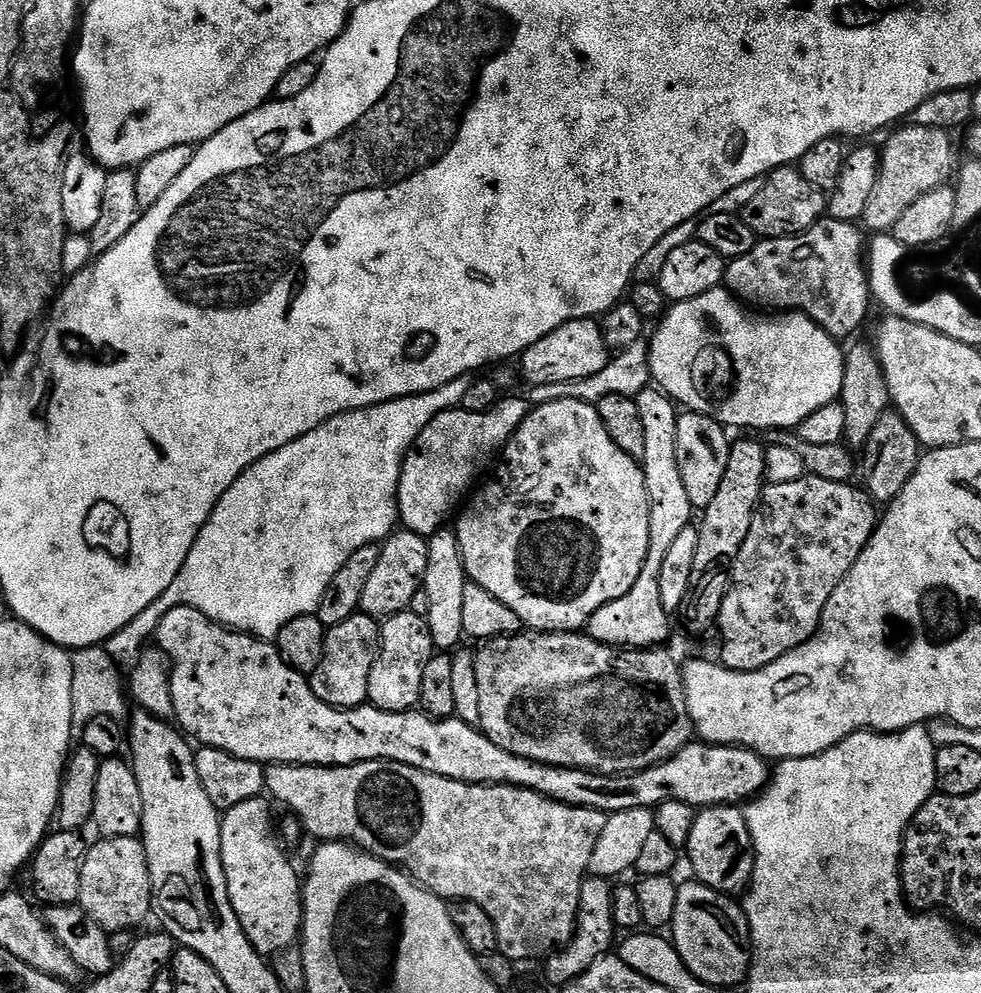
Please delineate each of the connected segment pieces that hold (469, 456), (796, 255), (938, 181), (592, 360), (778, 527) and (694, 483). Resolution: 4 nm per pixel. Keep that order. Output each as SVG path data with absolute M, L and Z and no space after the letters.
M520 395L497 399L495 406L485 412L467 412L458 407L433 418L404 456L396 495L399 523L407 531L425 538L441 531L447 525L444 523L448 515L450 520L465 499L464 491L481 479L484 464L491 465L503 453L509 438L516 433L518 426L522 426L529 411L528 400Z
M825 218L796 236L757 239L750 254L727 261L724 284L727 291L749 305L760 303L768 310L802 312L837 342L844 342L863 326L868 304L873 303L863 235L859 223Z
M909 123L907 127L897 127L897 132L885 142L884 148L879 149L878 182L870 194L870 202L866 204L862 217L863 227L869 233L891 233L894 222L898 222L898 218L902 218L902 214L906 214L906 210L910 210L910 206L922 198L922 194L945 187L953 179L958 159L952 153L952 140L948 137L951 135L942 128L918 126L914 123Z
M595 319L571 320L558 330L550 330L546 338L538 338L519 357L520 372L524 375L525 385L547 386L555 383L572 383L588 378L606 368L610 359L610 349L602 338L602 330Z
M805 474L802 478L798 478L798 482L768 484L765 487L763 494L760 495L759 505L752 519L750 534L746 534L746 542L742 542L742 550L738 550L738 558L732 563L728 593L722 602L722 610L720 611L718 633L720 632L720 640L724 645L720 648L721 657L719 656L719 659L725 668L733 668L736 672L753 672L759 668L765 668L770 662L782 658L787 652L792 652L798 646L805 644L820 629L820 619L826 610L826 602L830 602L830 594L834 594L834 590L843 582L846 574L850 574L854 562L858 562L862 550L871 542L878 523L877 501L873 500L863 487L857 486L855 488L854 485L855 483L852 482L846 484L826 482L826 478Z
M680 412L678 434L674 438L674 454L678 454L678 470L682 474L682 487L690 497L693 510L703 510L718 494L718 486L726 475L726 462L730 459L732 440L725 425L719 424L701 412Z

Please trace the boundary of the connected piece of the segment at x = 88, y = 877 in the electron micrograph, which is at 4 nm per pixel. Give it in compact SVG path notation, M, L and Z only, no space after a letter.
M131 836L130 838L107 838L97 839L97 844L93 843L89 847L84 865L82 866L82 890L78 901L80 907L94 918L109 933L122 931L124 929L139 929L139 924L148 916L148 911L153 911L152 883L150 882L150 870L148 869L148 859L144 849L143 839Z

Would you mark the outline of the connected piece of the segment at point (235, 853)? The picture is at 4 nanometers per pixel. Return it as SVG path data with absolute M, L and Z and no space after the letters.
M263 795L255 796L223 813L220 822L220 853L228 897L246 938L265 958L289 951L301 935L304 919L302 880L296 877L295 866L283 852L274 820L272 824L271 807Z

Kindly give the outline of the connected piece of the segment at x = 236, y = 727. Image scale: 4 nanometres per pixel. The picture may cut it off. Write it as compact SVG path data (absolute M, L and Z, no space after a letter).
M175 608L174 610L170 610L170 614L166 614L160 619L160 624L154 633L154 640L159 648L168 655L168 662L172 666L172 693L174 694L174 710L176 711L174 717L175 723L179 725L193 741L200 740L196 742L199 742L203 747L217 748L226 754L234 754L238 758L253 760L265 766L270 764L317 764L323 768L337 768L338 766L350 766L358 762L366 762L367 760L393 760L399 764L414 766L418 770L426 770L430 774L438 774L439 776L445 776L451 780L466 782L467 784L513 784L515 788L529 788L538 794L548 796L552 800L557 800L563 804L573 804L579 808L593 808L605 814L611 814L618 810L634 810L635 808L651 808L655 810L662 802L670 802L671 800L674 802L686 802L690 807L697 810L709 808L715 804L734 804L740 806L751 800L753 796L759 796L770 779L769 761L759 756L757 752L751 752L748 748L738 748L734 744L693 742L687 744L682 750L678 750L678 754L674 754L669 760L662 762L658 766L650 766L646 770L627 772L626 774L602 774L601 772L587 772L586 770L578 770L577 768L559 768L558 766L543 764L542 762L530 762L526 758L518 758L518 754L510 754L510 750L502 750L502 746L494 746L494 742L490 742L490 738L486 738L486 734L481 732L477 725L467 724L455 718L451 720L436 720L433 716L425 716L424 713L419 710L410 712L387 712L381 708L373 708L371 706L331 708L329 704L322 702L314 694L309 677L303 672L295 672L294 669L280 657L280 651L276 648L275 643L267 640L258 640L256 637L250 636L246 632L234 632L230 628L224 628L221 624L216 624L210 618L206 618L206 614L202 614L193 608Z

